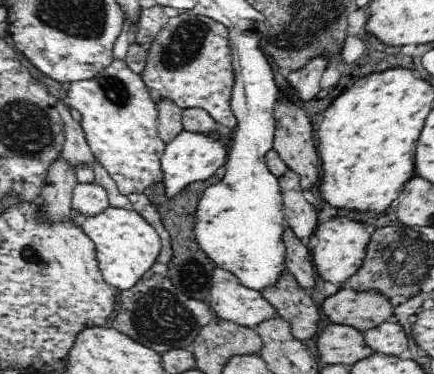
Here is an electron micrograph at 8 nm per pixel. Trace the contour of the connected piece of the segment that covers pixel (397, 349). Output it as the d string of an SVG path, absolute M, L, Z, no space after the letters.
M381 324L373 330L367 330L365 334L365 342L369 348L373 348L375 352L381 354L401 354L407 348L407 334L399 324Z

